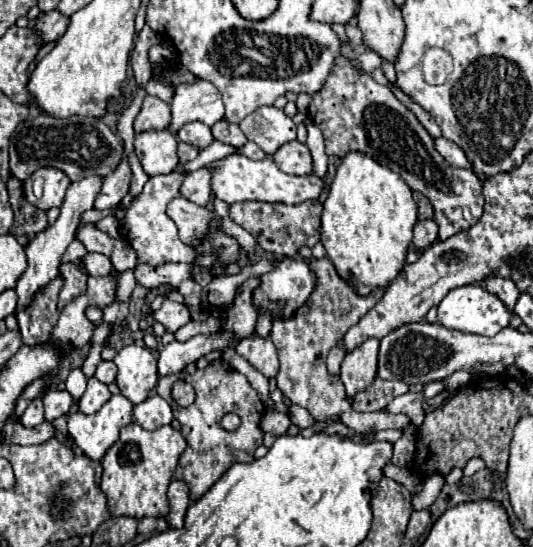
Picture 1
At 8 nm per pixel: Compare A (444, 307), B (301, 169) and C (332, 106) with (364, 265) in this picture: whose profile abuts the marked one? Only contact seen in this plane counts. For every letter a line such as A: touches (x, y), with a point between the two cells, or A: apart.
A: apart
B: apart
C: touches (381, 165)

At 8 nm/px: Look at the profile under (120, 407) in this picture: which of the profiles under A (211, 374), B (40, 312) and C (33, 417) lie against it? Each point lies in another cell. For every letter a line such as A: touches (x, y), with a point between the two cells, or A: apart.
A: apart
B: apart
C: apart

